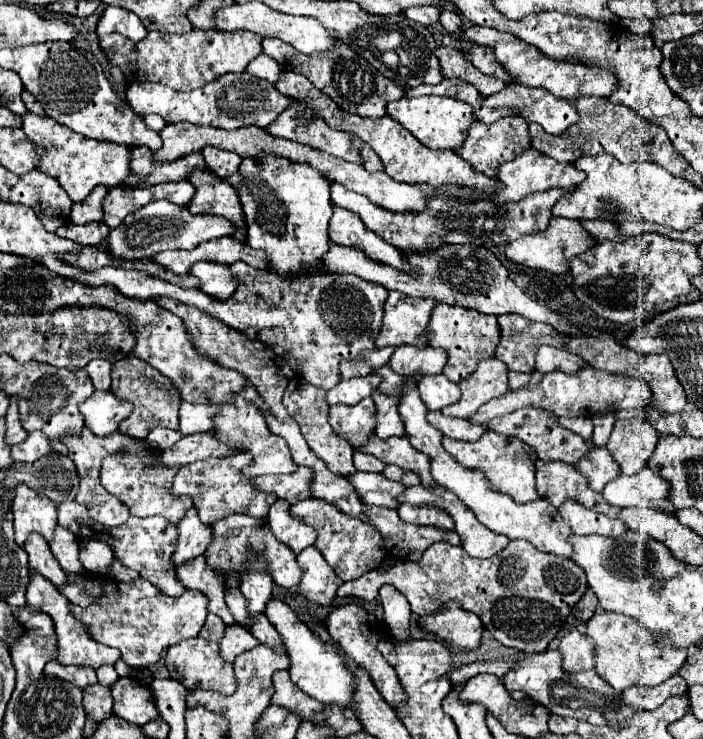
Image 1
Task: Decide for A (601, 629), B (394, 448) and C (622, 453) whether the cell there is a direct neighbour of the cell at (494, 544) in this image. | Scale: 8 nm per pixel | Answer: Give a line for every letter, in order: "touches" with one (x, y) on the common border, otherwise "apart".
A: apart
B: touches (428, 487)
C: apart

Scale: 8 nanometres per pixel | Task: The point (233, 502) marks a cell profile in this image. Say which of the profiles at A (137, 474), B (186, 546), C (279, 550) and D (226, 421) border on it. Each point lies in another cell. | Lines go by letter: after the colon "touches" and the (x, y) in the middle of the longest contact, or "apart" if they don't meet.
A: touches (179, 496)
B: touches (199, 518)
C: touches (238, 512)
D: touches (246, 465)

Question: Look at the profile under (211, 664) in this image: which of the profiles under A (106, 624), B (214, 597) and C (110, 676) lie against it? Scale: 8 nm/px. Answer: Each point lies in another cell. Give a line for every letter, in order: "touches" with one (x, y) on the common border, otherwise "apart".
A: touches (176, 643)
B: apart
C: apart

